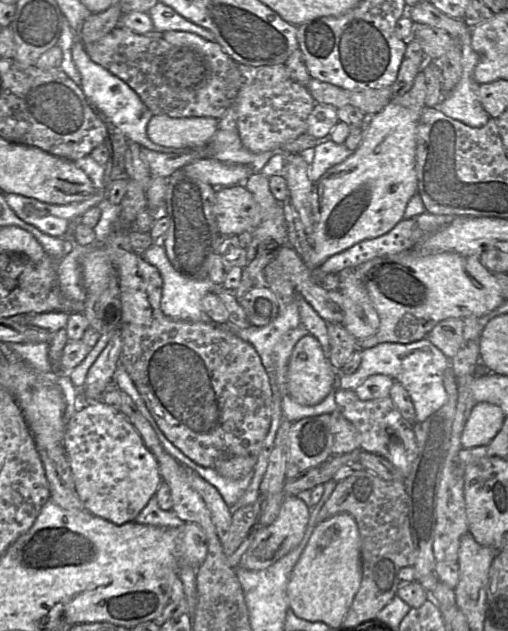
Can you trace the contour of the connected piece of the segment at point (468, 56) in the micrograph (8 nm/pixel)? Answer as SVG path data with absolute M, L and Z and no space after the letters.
M470 31L459 40L462 53L462 74L456 87L437 105L439 111L454 120L460 121L473 128L484 126L490 119L483 109L478 96L479 84L474 80L474 69L478 55L471 47Z

